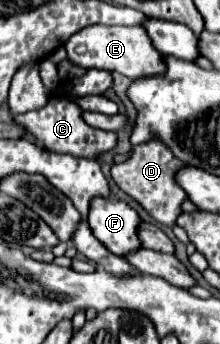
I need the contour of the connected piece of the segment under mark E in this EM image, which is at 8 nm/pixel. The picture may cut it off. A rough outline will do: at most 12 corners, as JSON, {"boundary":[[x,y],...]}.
{"boundary":[[88,26],[66,42],[76,66],[164,76],[144,26]]}

